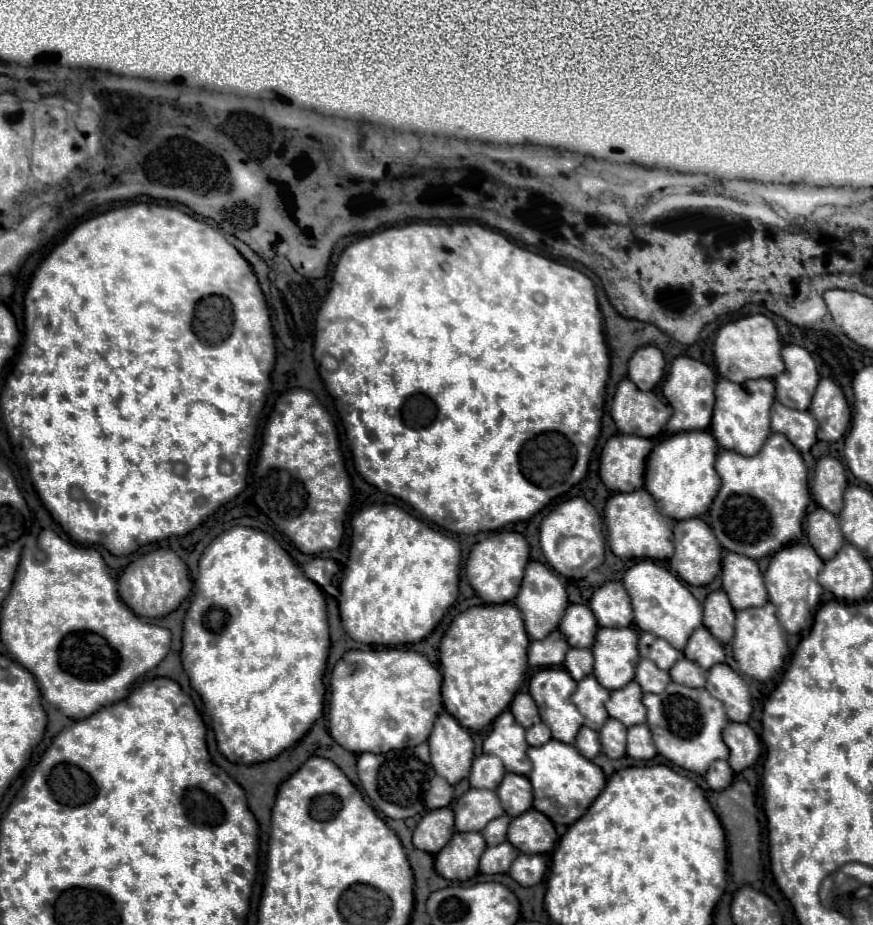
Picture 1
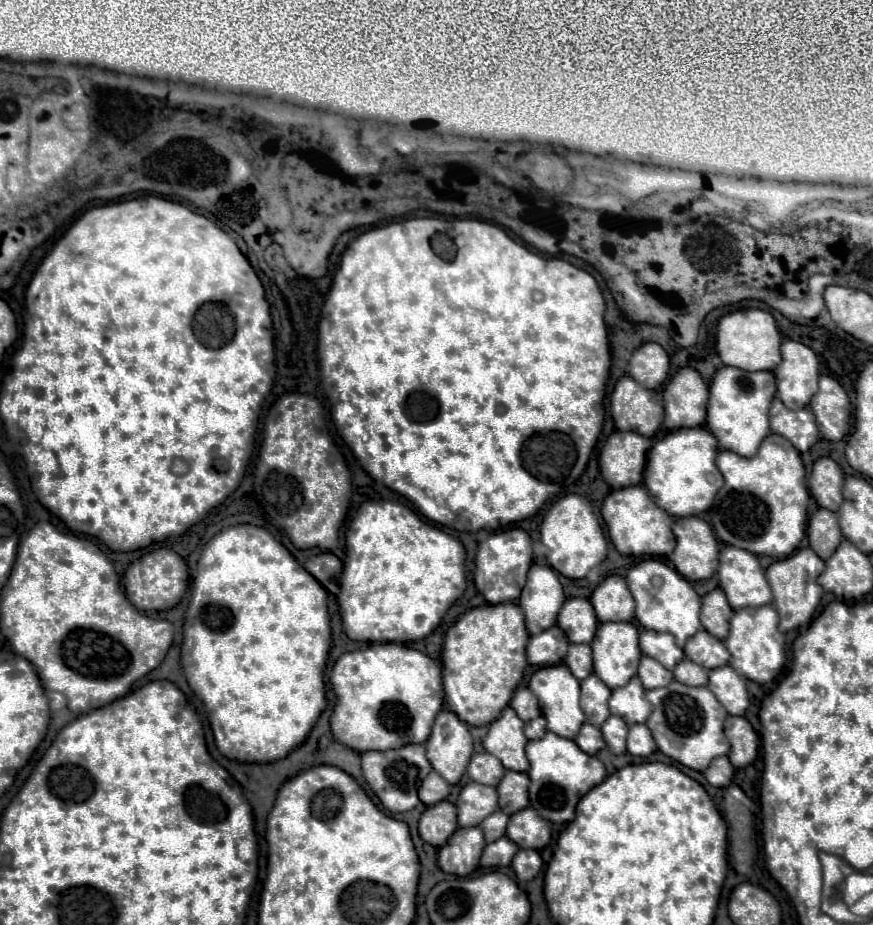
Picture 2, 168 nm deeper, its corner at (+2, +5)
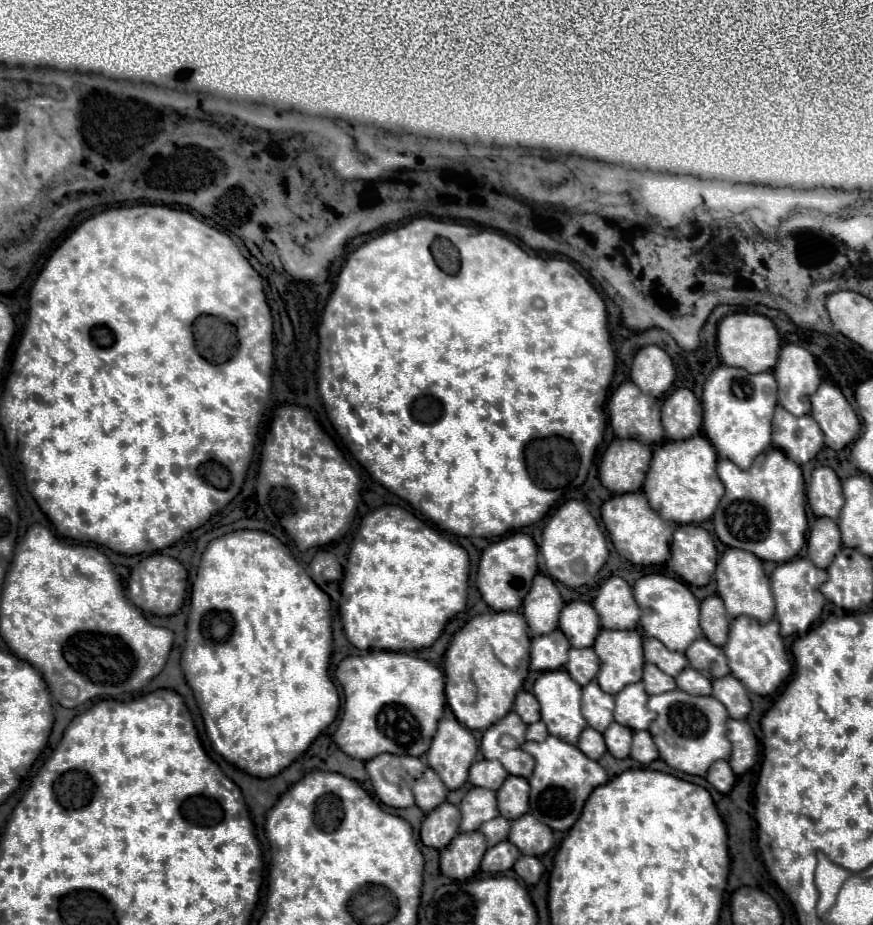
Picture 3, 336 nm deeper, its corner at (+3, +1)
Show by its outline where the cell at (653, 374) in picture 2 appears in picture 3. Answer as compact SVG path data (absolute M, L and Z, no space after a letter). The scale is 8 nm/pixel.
M648 345L636 353L630 379L642 389L642 393L662 397L674 383L676 371L664 349L658 345Z

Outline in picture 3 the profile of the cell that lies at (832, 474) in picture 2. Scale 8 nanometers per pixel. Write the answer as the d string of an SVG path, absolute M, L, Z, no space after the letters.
M816 467L808 485L808 503L816 517L838 519L842 509L842 487L834 469Z

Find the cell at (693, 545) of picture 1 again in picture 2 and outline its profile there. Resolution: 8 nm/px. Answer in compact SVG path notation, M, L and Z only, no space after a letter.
M683 517L673 525L677 547L671 563L689 581L709 579L719 565L719 543L713 529L699 517Z

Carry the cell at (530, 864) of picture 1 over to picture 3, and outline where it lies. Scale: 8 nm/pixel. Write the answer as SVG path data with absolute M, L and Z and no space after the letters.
M522 855L516 863L514 863L514 871L520 879L524 879L526 885L536 885L540 881L540 877L544 875L544 865L540 863L538 857L528 857Z

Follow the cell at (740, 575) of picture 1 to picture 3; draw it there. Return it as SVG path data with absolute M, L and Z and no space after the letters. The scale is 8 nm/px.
M728 549L716 568L717 594L726 605L726 613L730 619L748 615L760 623L768 623L774 617L774 597L770 593L770 579L764 573L762 561L754 557L754 553L746 553L742 549Z

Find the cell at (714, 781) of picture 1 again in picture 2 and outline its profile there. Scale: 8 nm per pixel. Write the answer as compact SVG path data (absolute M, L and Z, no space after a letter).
M723 755L723 757L715 757L713 761L711 761L711 765L707 767L707 771L705 771L705 779L709 781L709 785L713 785L713 787L727 787L729 783L731 783L731 779L733 779L733 773L735 773L735 769L733 769L733 765L727 761L727 757Z

